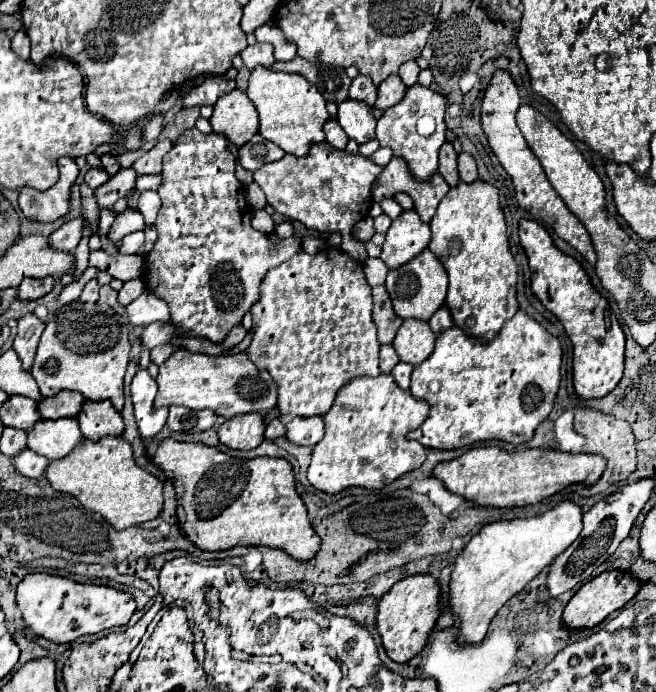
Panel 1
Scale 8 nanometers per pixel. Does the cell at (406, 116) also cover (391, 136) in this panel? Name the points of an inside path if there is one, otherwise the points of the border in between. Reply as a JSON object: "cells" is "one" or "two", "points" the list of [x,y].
{"cells":"one","points":[[395,130]]}

